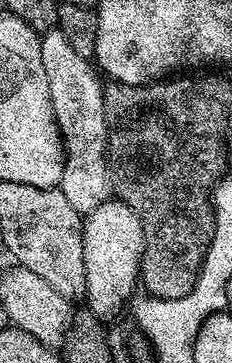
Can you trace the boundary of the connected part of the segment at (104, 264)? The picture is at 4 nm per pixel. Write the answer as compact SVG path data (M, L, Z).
M110 199L89 211L82 220L83 263L86 308L98 320L111 322L130 302L130 295L140 280L146 237L141 216L132 204Z

